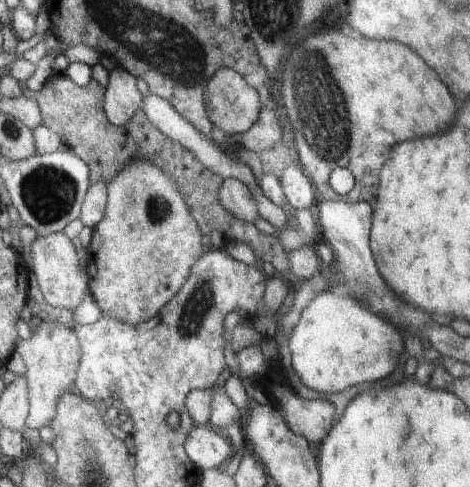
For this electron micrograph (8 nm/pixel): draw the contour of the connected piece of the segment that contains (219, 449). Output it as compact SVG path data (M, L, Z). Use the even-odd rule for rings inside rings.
M195 425L188 434L187 453L201 471L218 469L227 457L234 454L229 443L217 431Z

